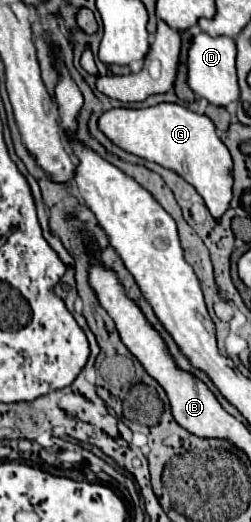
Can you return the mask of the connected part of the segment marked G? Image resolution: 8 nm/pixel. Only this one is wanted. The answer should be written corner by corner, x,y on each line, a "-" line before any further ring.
158,103
144,109
116,107
100,117
98,127
114,145
172,169
194,185
216,219
220,219
220,215
228,209
232,199
232,157
216,135
214,123
206,115
194,113
178,103

